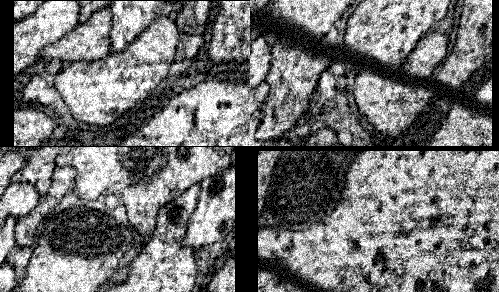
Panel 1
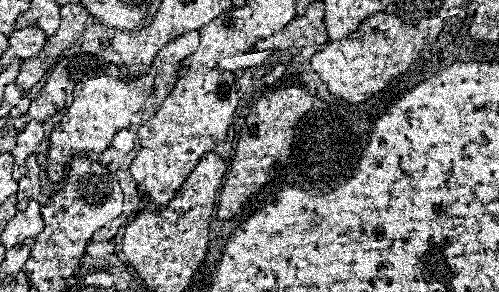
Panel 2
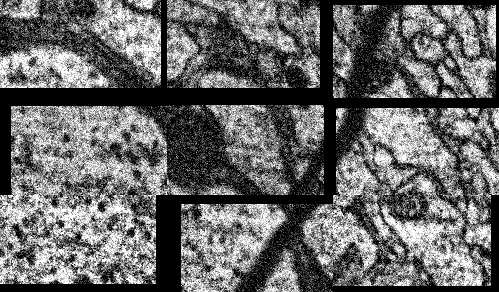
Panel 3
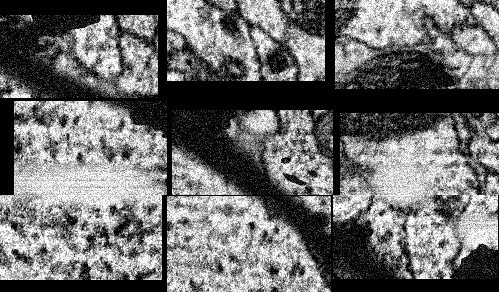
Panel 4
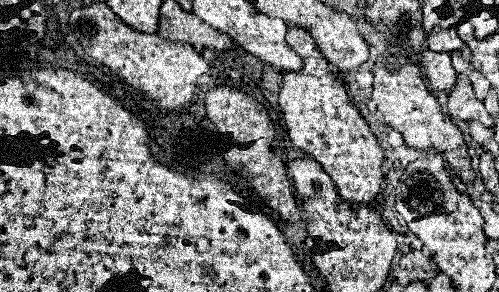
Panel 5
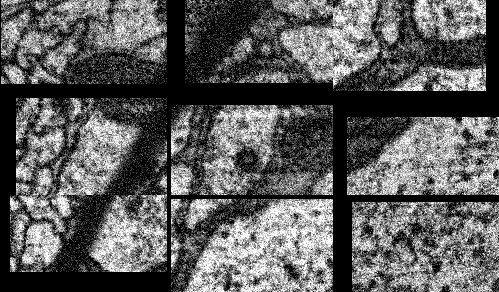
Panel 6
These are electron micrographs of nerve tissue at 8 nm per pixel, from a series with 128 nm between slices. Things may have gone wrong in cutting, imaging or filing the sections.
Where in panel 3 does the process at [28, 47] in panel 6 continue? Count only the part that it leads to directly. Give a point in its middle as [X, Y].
[427, 49]

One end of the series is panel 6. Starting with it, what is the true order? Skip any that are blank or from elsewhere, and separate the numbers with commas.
6, 4, 1, 2, 3, 5

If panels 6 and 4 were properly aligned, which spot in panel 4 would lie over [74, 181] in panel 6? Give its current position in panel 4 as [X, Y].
[465, 192]

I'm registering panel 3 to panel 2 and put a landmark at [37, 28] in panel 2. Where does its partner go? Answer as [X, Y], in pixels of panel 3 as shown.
[421, 33]

